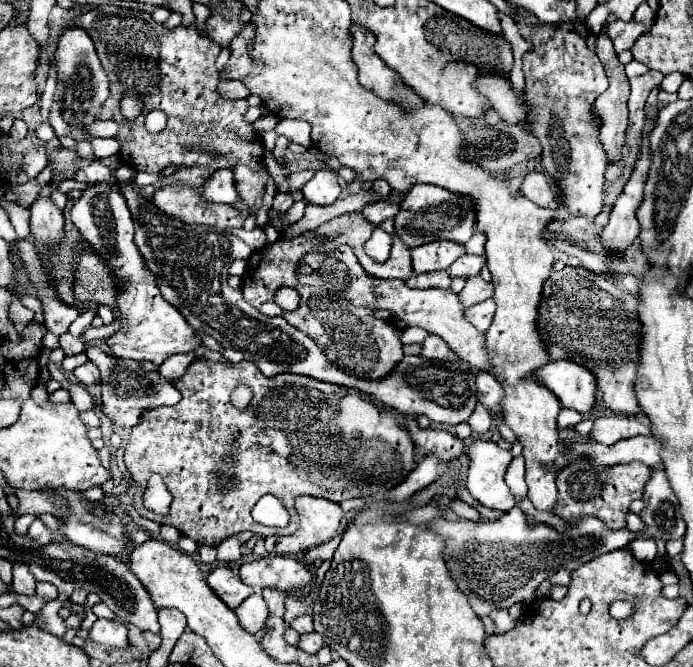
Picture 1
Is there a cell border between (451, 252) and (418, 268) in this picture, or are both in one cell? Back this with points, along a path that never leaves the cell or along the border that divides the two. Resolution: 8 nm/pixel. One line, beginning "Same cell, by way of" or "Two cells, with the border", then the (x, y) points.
Same cell, by way of (434, 266)

